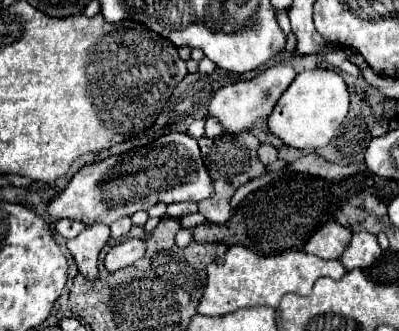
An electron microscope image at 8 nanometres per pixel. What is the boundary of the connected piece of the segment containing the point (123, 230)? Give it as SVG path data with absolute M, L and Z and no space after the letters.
M119 218L119 220L113 222L113 226L109 226L109 228L111 228L111 238L119 240L119 238L123 238L123 236L129 232L129 228L131 228L131 218Z

